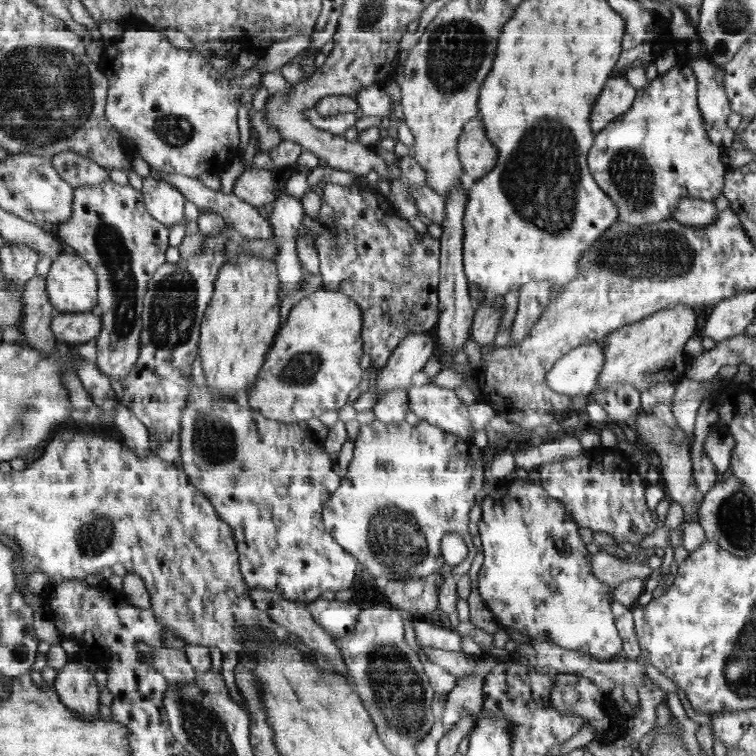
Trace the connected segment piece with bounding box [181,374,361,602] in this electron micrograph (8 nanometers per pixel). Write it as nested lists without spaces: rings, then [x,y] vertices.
[[[189,374],[189,400],[183,408],[181,450],[181,466],[191,476],[191,484],[211,498],[223,522],[233,528],[235,540],[239,542],[239,564],[251,588],[273,590],[293,602],[315,602],[327,590],[339,592],[353,586],[361,562],[335,540],[325,524],[327,502],[339,486],[343,486],[343,478],[333,470],[335,458],[325,452],[325,446],[315,438],[311,440],[307,430],[269,420],[263,412],[251,408],[249,402],[223,396],[209,384],[197,386]]]

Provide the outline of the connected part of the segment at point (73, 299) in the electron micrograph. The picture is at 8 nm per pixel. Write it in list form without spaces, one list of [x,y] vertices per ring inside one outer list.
[[[63,252],[47,276],[47,290],[57,314],[85,314],[99,306],[99,276],[87,258]]]

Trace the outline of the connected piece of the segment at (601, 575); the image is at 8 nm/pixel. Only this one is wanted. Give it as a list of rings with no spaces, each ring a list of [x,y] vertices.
[[[599,550],[597,554],[593,554],[589,566],[591,574],[605,586],[619,586],[629,578],[641,578],[643,582],[647,582],[651,574],[651,568],[647,568],[645,564],[623,562],[619,560],[619,554],[609,550]]]

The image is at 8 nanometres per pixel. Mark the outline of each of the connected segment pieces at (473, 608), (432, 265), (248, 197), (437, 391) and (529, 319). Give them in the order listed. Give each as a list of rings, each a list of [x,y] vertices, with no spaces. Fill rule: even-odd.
[[[475,550],[475,556],[471,560],[471,570],[467,572],[467,576],[471,580],[471,590],[469,590],[469,598],[467,598],[467,602],[469,602],[469,622],[477,630],[483,630],[483,632],[493,636],[493,632],[501,630],[501,624],[497,622],[495,614],[489,608],[485,608],[483,598],[479,596],[479,590],[477,590],[477,572],[481,568],[481,564],[483,564],[483,552]]]
[[[325,184],[323,186],[323,208],[319,210],[319,216],[311,218],[311,216],[305,216],[303,220],[303,230],[301,234],[297,236],[295,242],[299,242],[301,238],[311,238],[315,250],[319,250],[319,256],[321,256],[321,280],[323,280],[323,286],[325,290],[331,290],[331,292],[337,292],[337,294],[347,294],[351,300],[355,300],[359,304],[359,308],[363,310],[363,342],[365,342],[365,354],[371,356],[371,362],[373,362],[373,368],[377,372],[385,370],[391,362],[391,356],[393,352],[397,350],[397,346],[403,342],[403,338],[409,334],[409,330],[413,330],[413,322],[411,320],[433,320],[433,332],[439,328],[439,322],[441,322],[441,316],[443,316],[443,308],[441,308],[441,282],[443,282],[443,242],[441,240],[433,240],[429,234],[423,236],[423,240],[417,240],[417,230],[411,226],[411,220],[403,220],[403,216],[399,216],[397,212],[397,206],[393,204],[393,200],[387,196],[383,196],[373,184],[371,188],[361,188],[357,184],[353,186],[341,186],[341,184]]]
[[[247,168],[235,182],[233,190],[243,202],[253,204],[255,208],[265,208],[267,204],[275,204],[281,194],[281,180],[273,176],[271,170],[263,168]]]
[[[415,386],[409,390],[409,400],[411,400],[411,412],[415,412],[423,422],[429,422],[433,426],[439,426],[441,430],[449,432],[449,434],[455,434],[459,440],[463,442],[469,442],[471,436],[473,436],[473,426],[475,428],[481,428],[481,430],[489,430],[489,418],[495,416],[495,408],[489,406],[489,404],[483,404],[483,402],[475,402],[475,404],[463,404],[455,390],[449,390],[449,388],[439,388],[439,386]]]
[[[535,280],[535,282],[529,282],[521,288],[517,288],[517,292],[519,292],[519,296],[517,296],[519,306],[517,306],[517,314],[515,314],[515,322],[513,322],[513,330],[511,330],[511,342],[521,342],[527,336],[533,322],[539,318],[539,314],[549,304],[551,282]]]

